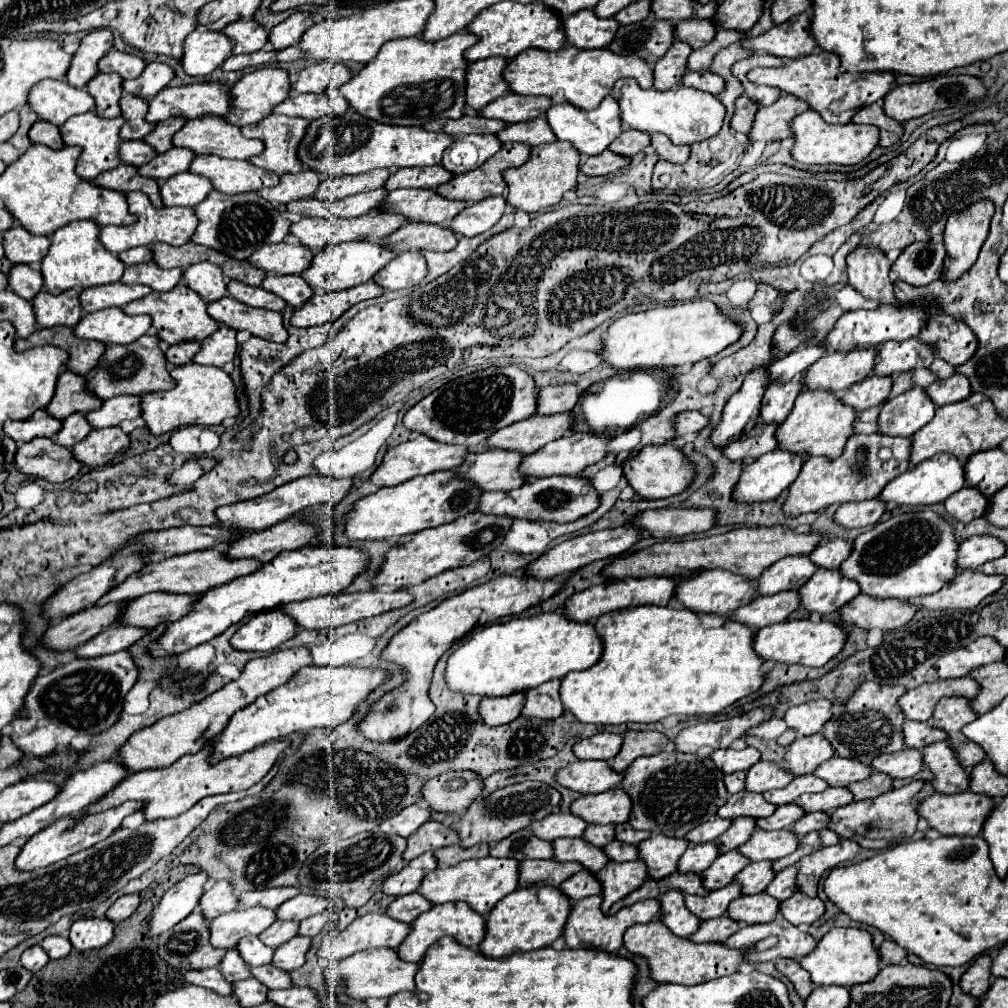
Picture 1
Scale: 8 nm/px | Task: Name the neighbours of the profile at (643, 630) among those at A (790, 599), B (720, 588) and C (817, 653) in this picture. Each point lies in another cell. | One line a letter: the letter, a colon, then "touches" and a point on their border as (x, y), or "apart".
A: touches (741, 622)
B: touches (702, 612)
C: touches (755, 650)

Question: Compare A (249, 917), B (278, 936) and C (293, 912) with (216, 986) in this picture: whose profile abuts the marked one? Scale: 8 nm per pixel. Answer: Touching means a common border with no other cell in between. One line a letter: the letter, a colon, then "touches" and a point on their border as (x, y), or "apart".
A: apart
B: apart
C: apart

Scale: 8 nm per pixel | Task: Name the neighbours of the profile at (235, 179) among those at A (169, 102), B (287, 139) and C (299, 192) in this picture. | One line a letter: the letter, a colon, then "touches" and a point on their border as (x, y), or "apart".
A: apart
B: touches (262, 168)
C: touches (271, 186)

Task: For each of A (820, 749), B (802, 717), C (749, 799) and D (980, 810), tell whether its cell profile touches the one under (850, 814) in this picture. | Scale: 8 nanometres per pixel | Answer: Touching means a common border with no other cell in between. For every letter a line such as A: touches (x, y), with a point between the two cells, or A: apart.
A: apart
B: apart
C: apart
D: touches (917, 812)

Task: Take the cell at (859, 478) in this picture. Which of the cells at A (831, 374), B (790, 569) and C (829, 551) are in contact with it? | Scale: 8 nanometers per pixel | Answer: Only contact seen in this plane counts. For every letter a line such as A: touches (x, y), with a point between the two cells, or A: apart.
A: apart
B: apart
C: apart

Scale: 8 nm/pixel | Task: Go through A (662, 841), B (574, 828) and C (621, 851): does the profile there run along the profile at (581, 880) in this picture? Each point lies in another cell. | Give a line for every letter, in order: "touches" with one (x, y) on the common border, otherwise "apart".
A: apart
B: apart
C: apart

